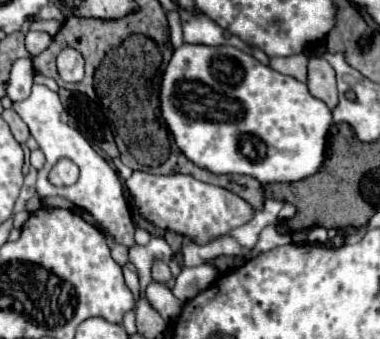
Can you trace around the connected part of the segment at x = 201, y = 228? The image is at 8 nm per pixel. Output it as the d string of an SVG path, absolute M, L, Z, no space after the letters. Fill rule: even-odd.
M134 171L130 179L126 179L126 189L146 221L158 229L186 235L194 243L210 243L210 239L218 239L254 217L254 207L242 197L224 187L202 183L192 175L152 175Z

